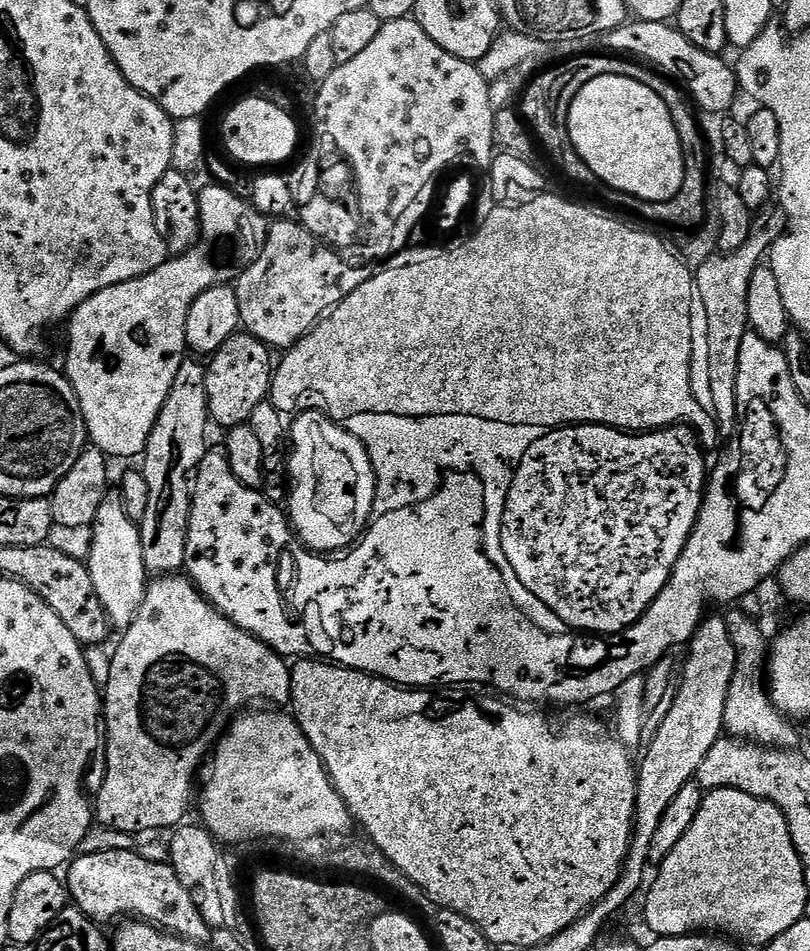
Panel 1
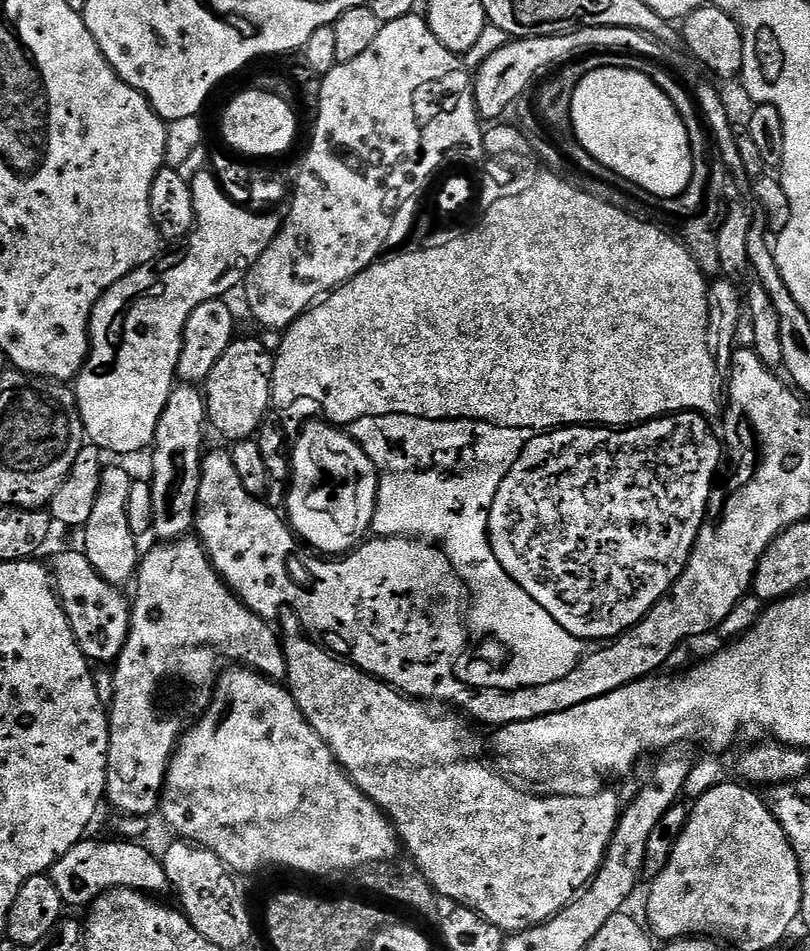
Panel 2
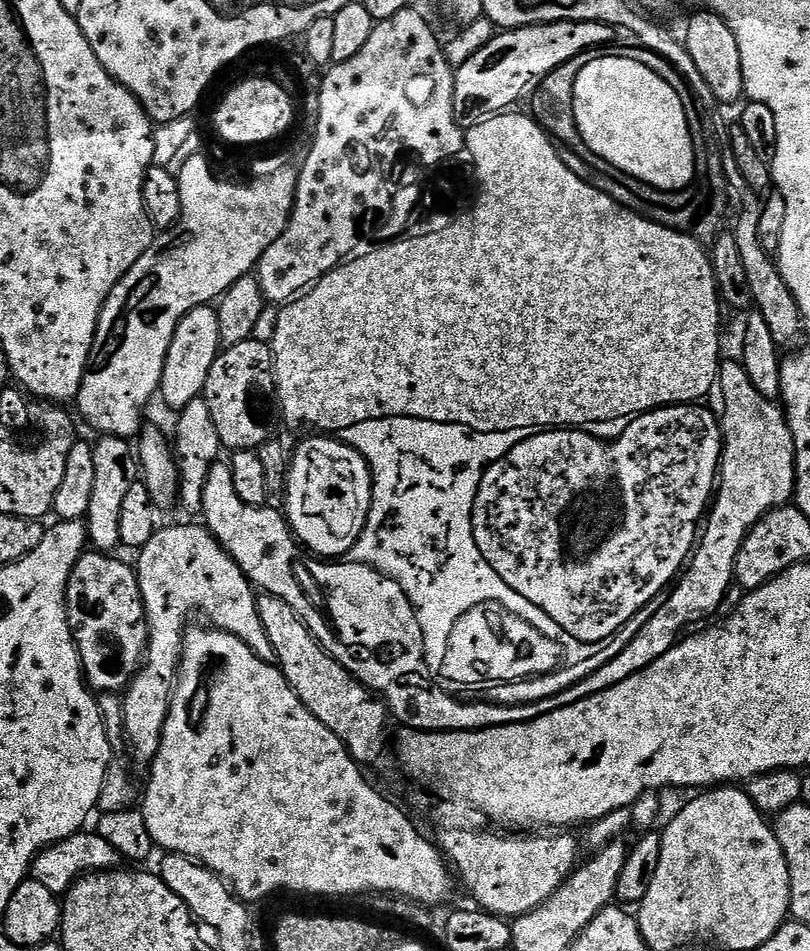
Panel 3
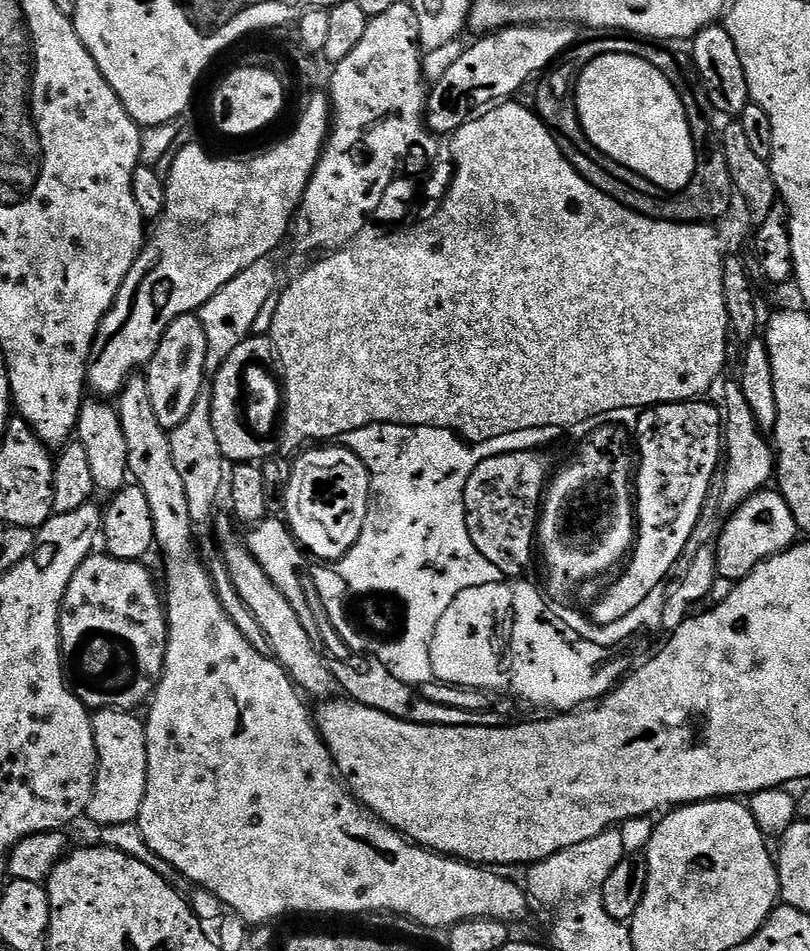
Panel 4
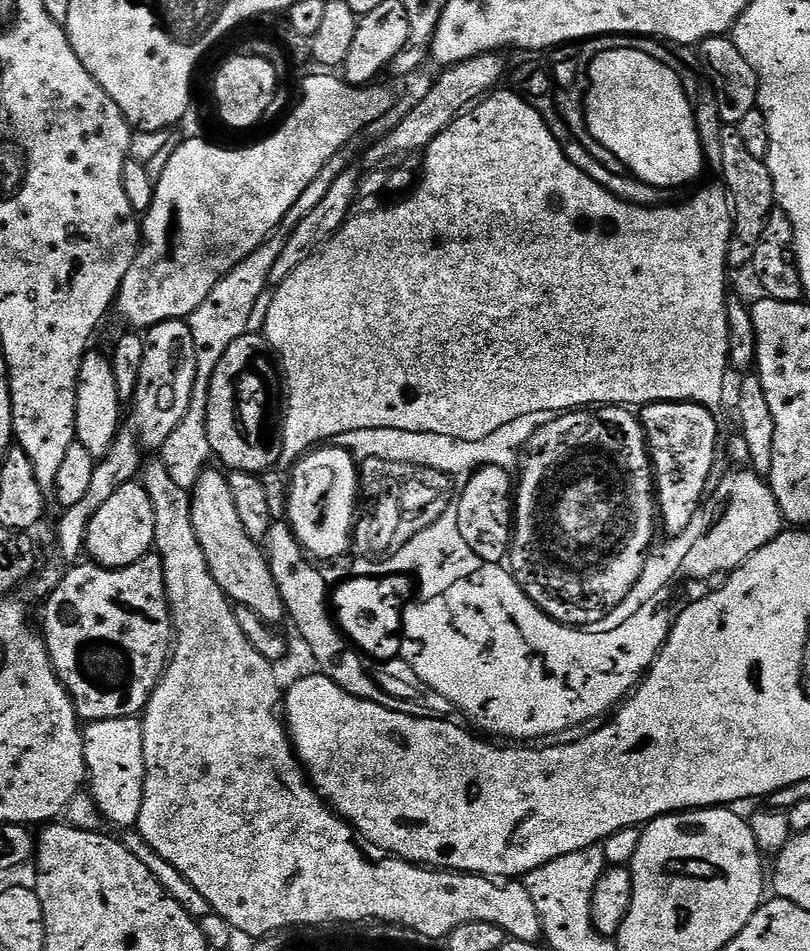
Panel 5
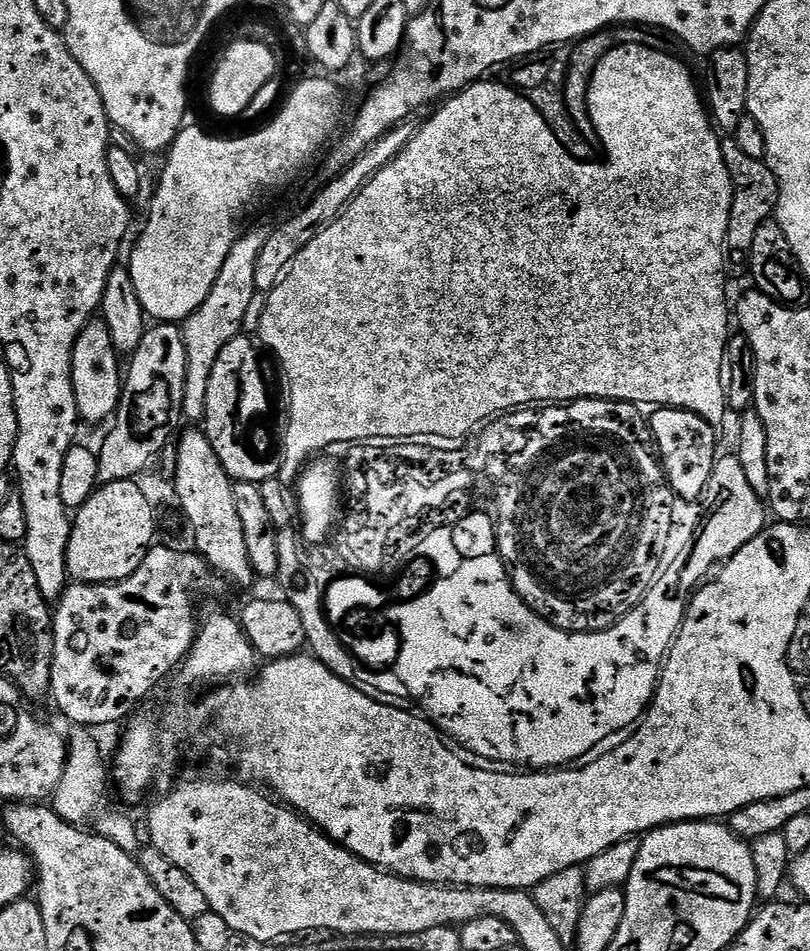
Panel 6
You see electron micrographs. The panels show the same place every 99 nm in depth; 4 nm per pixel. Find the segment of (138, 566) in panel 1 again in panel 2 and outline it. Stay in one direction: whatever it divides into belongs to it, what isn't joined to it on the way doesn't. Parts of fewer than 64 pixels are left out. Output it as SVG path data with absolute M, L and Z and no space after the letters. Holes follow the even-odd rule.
M105 467L102 480L98 486L98 498L94 510L90 513L90 522L82 529L84 545L82 551L94 566L96 573L106 582L117 586L131 581L137 573L141 553L136 553L137 536L130 530L130 518L126 518L126 506L130 506L130 490L134 477L124 468Z

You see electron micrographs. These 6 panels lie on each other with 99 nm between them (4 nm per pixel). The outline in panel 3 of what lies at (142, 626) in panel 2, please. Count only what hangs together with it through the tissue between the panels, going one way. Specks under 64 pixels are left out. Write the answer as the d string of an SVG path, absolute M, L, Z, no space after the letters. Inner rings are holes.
M201 523L180 524L168 528L161 527L151 536L146 546L139 549L138 560L134 562L138 586L142 590L142 602L146 610L148 623L148 651L144 654L144 663L123 693L124 735L127 747L132 747L132 756L138 763L147 765L158 754L162 726L166 722L168 707L172 701L172 686L176 679L176 669L180 666L180 649L184 647L184 634L189 627L188 615L191 612L204 612L209 625L220 628L223 632L242 638L250 650L260 660L275 661L274 646L266 638L266 626L258 618L256 609L257 589L248 581L241 567L217 542L216 536Z

